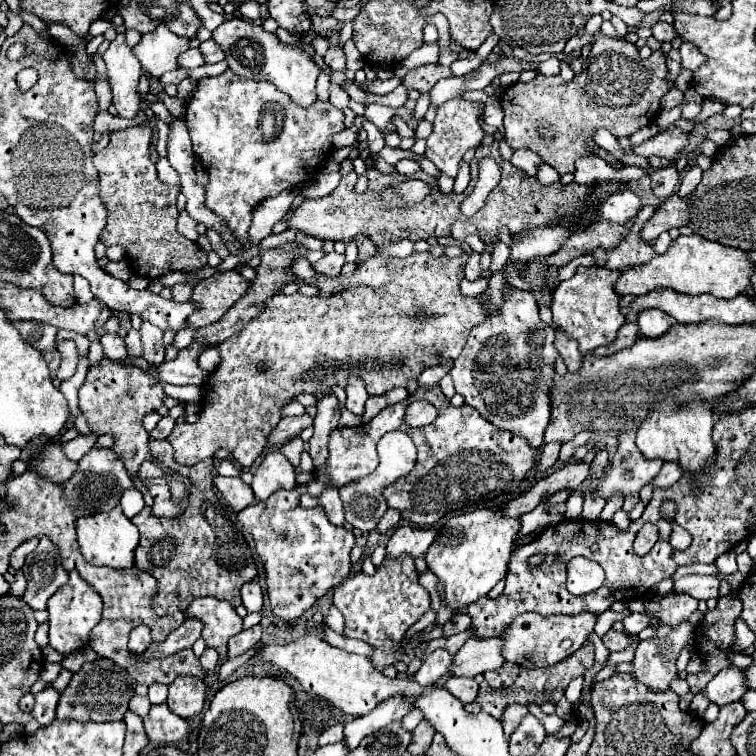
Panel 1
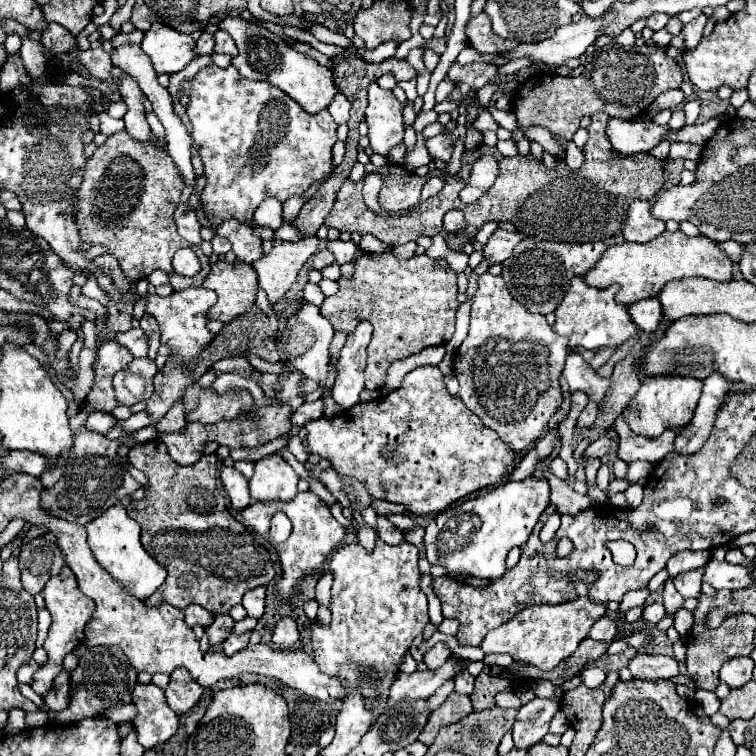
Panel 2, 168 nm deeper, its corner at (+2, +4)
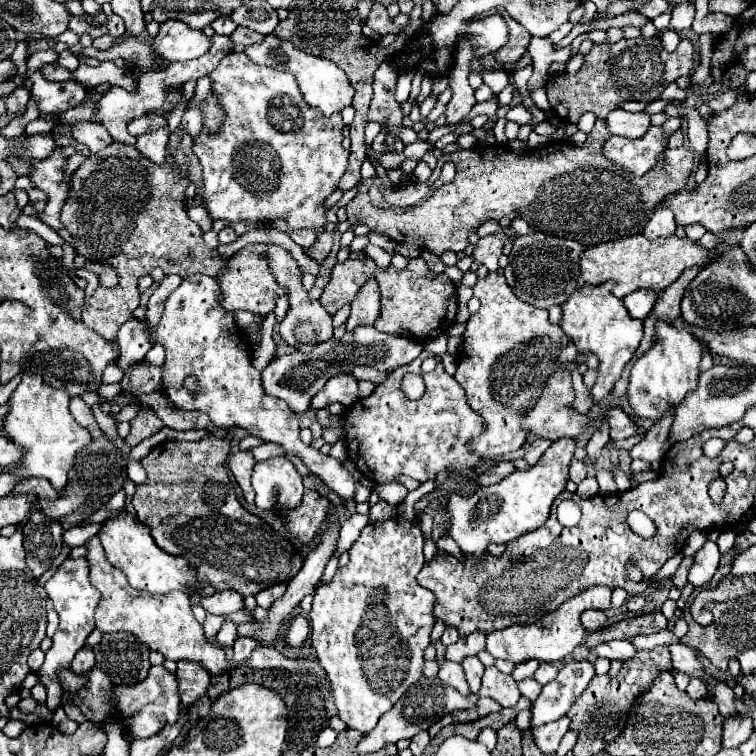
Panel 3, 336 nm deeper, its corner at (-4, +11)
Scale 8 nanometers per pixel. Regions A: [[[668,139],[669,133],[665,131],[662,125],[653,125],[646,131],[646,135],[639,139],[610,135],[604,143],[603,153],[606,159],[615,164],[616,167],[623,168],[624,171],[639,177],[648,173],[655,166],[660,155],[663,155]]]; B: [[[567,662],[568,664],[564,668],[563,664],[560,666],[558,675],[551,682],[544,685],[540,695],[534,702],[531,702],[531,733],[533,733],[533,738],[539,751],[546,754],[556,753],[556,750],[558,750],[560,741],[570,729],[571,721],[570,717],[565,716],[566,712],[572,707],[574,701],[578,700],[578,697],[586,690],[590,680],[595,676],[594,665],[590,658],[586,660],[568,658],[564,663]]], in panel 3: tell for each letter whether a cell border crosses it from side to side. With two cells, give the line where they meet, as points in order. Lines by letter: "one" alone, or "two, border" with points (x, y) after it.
A: one
B: two, border (564, 716), (562, 715), (553, 721), (543, 723), (531, 729)

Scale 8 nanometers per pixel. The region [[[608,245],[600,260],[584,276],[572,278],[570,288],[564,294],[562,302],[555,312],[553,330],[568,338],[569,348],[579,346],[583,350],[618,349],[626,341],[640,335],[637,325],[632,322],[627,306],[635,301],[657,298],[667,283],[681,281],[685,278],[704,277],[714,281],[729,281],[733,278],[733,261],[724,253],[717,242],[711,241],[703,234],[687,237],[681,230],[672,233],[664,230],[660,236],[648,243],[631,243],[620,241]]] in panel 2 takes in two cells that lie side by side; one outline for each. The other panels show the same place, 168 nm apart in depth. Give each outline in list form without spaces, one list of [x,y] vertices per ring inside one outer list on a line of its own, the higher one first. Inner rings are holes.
[[[664,230],[660,236],[648,243],[639,244],[625,241],[620,241],[622,245],[617,245],[617,243],[615,242],[606,247],[600,260],[586,272],[583,278],[587,285],[598,289],[606,289],[606,287],[617,284],[620,287],[619,293],[615,296],[618,304],[628,306],[635,303],[635,301],[657,298],[658,294],[663,291],[664,286],[667,286],[667,283],[681,281],[685,278],[704,277],[721,282],[733,278],[733,261],[719,249],[717,242],[711,241],[703,234],[699,234],[697,237],[687,237],[681,230],[676,230],[674,233]]]
[[[576,276],[572,278],[570,288],[564,294],[562,302],[558,305],[555,312],[555,322],[553,324],[553,330],[564,338],[568,338],[569,348],[579,346],[583,350],[600,350],[605,348],[612,348],[612,350],[618,349],[621,345],[624,345],[626,341],[640,335],[637,325],[632,322],[628,313],[627,305],[616,303],[615,296],[619,293],[620,287],[617,284],[606,289],[598,289],[590,287],[584,282],[583,276]]]

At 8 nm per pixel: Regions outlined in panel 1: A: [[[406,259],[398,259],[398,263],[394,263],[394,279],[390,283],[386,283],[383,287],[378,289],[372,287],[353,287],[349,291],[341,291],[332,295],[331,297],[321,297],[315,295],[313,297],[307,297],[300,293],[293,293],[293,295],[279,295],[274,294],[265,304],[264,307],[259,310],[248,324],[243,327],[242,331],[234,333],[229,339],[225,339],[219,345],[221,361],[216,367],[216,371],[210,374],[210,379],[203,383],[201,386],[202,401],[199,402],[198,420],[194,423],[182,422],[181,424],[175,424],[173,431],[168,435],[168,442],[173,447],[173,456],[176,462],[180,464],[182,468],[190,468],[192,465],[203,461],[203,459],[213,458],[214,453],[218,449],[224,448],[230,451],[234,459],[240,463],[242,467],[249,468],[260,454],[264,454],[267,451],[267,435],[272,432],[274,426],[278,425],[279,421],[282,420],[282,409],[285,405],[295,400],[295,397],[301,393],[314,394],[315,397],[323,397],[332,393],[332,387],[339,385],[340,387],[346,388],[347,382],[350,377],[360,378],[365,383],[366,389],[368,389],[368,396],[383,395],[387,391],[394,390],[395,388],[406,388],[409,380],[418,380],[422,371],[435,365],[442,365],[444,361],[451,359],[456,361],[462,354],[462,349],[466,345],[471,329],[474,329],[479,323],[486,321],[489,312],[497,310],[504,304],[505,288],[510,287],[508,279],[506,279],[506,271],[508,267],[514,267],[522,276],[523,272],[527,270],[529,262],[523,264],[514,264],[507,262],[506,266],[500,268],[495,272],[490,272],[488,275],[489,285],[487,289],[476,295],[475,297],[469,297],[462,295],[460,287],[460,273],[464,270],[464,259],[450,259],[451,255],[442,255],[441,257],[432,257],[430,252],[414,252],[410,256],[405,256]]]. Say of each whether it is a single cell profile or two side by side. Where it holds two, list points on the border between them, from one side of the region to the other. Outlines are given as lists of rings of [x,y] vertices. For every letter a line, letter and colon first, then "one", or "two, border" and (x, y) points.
A: one

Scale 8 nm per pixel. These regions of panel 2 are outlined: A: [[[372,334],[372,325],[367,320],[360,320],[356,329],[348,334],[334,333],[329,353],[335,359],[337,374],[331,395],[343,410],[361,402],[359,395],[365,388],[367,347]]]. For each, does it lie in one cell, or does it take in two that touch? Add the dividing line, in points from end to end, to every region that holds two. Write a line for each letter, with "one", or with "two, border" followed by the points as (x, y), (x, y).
A: two, border (347, 334), (343, 345), (338, 351), (336, 361)

